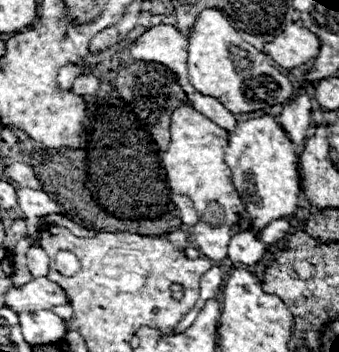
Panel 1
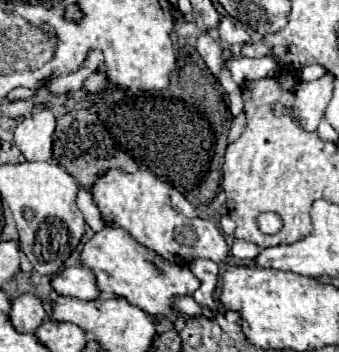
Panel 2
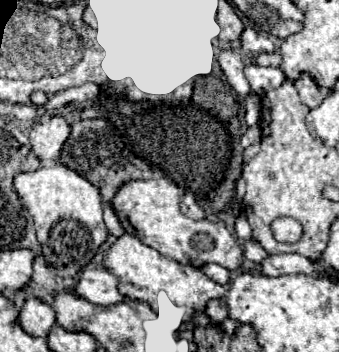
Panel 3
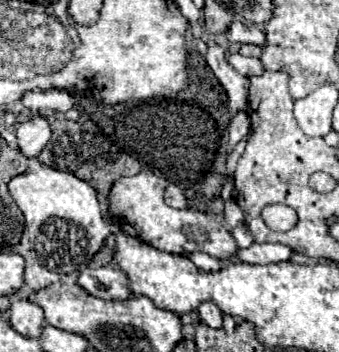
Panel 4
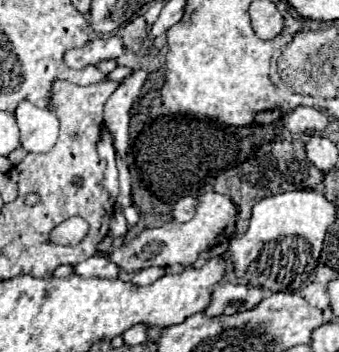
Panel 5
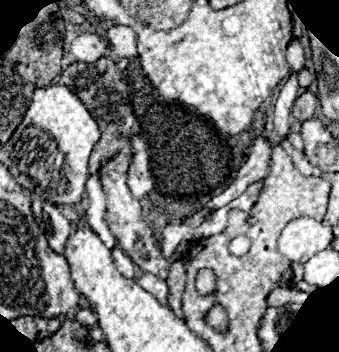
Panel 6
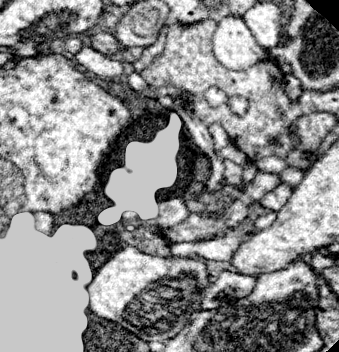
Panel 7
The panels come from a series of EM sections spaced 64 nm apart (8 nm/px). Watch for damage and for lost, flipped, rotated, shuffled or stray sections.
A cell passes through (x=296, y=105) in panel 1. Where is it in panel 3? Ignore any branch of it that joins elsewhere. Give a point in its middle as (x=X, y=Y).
(x=100, y=286)

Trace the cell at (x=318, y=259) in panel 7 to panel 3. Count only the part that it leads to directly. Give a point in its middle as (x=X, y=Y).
(x=215, y=312)

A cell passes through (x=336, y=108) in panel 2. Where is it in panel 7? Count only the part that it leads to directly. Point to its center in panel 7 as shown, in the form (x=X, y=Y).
(x=265, y=20)

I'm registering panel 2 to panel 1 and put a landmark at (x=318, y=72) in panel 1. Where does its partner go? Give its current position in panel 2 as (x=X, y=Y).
(x=16, y=288)

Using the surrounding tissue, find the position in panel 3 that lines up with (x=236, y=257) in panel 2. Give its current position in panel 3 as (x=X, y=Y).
(x=251, y=263)

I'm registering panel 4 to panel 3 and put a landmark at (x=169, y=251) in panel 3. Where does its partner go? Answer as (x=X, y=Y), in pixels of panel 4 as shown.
(x=161, y=241)

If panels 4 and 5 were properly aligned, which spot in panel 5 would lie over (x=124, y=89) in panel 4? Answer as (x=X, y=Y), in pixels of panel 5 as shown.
(x=229, y=103)

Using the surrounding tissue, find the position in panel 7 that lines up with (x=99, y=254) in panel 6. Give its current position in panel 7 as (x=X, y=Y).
(x=248, y=246)

